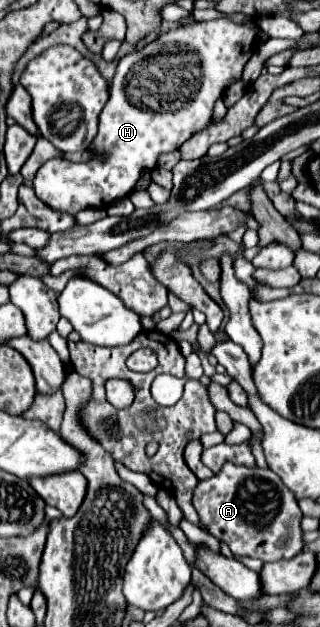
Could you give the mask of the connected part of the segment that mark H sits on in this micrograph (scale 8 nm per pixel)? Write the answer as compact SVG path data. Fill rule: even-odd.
M212 20L212 22L196 22L192 26L182 26L178 30L162 32L160 38L148 44L140 52L126 54L118 62L118 70L110 88L110 100L106 102L100 114L98 136L92 142L92 148L106 152L106 162L92 160L88 164L74 164L64 158L52 158L34 176L36 194L44 194L44 204L56 212L78 214L86 208L108 208L110 202L128 196L140 170L152 170L156 166L156 158L162 152L178 150L194 132L202 130L210 118L216 98L230 86L236 78L242 76L244 64L256 50L256 36L248 24L234 24L230 20ZM178 94L188 94L186 104L180 104Z

